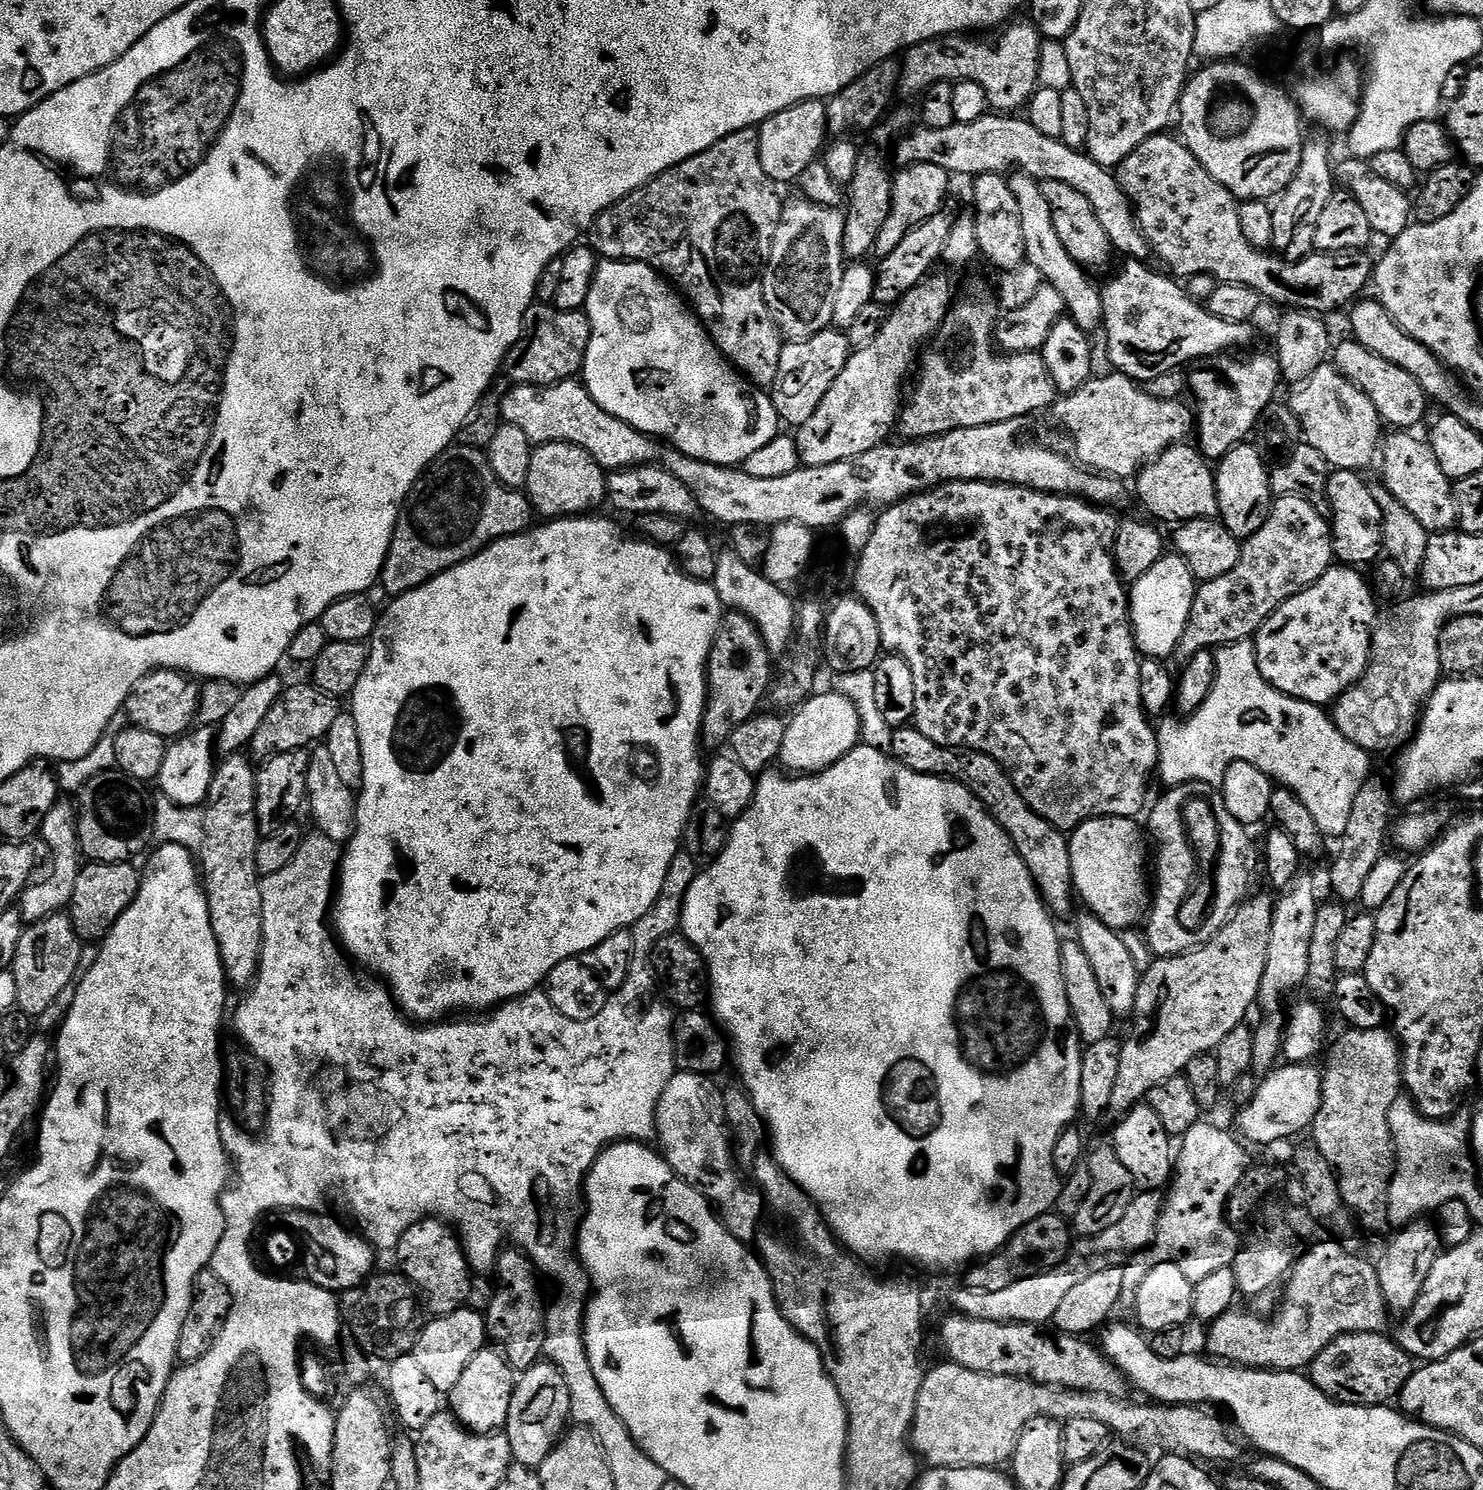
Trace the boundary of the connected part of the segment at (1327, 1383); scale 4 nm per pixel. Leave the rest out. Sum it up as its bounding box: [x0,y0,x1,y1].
[1310,1332,1413,1406]

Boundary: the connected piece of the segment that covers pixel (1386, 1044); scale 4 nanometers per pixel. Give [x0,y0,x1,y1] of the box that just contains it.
[1310,1027,1404,1232]

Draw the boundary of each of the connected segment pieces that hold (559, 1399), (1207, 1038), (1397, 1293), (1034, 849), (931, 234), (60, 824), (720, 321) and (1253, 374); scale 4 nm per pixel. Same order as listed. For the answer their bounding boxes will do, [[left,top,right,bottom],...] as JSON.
[[506,1362,571,1470],[1108,896,1274,1118],[1375,1218,1441,1314],[890,726,1074,918],[872,206,957,306],[18,798,82,925],[586,128,785,390],[1187,351,1282,462]]

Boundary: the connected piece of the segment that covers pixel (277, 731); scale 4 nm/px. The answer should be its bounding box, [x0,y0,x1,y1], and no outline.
[250,683,341,762]

